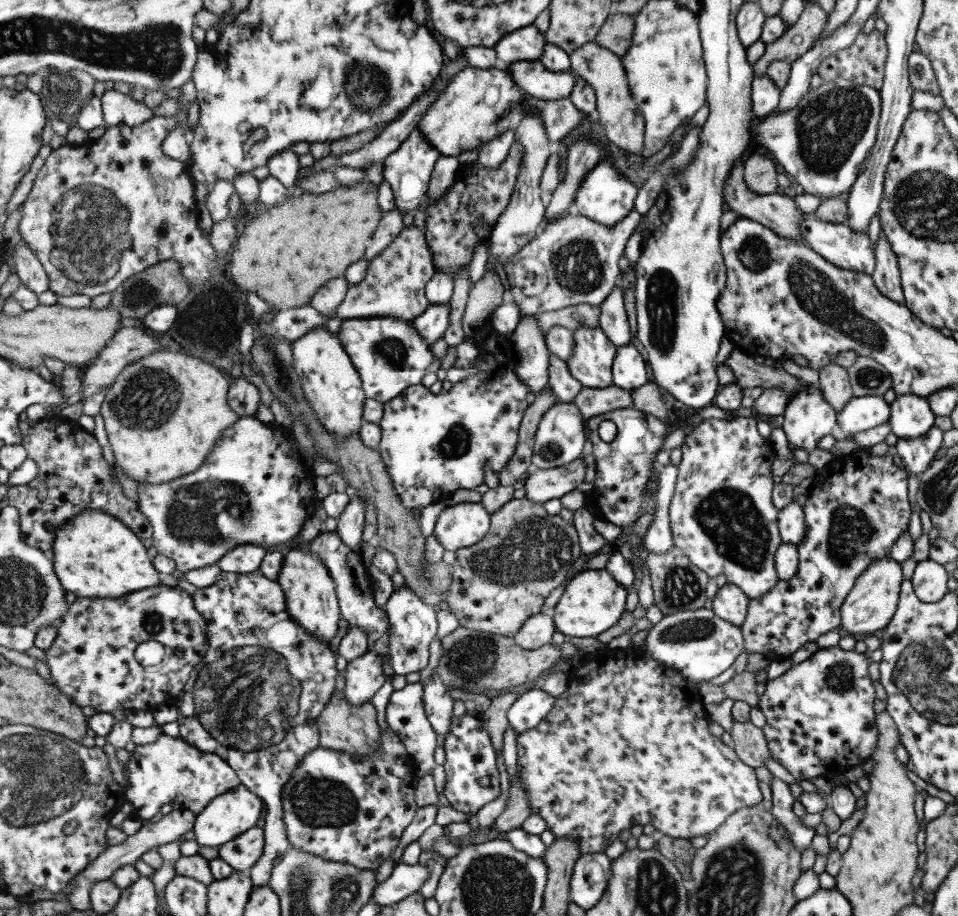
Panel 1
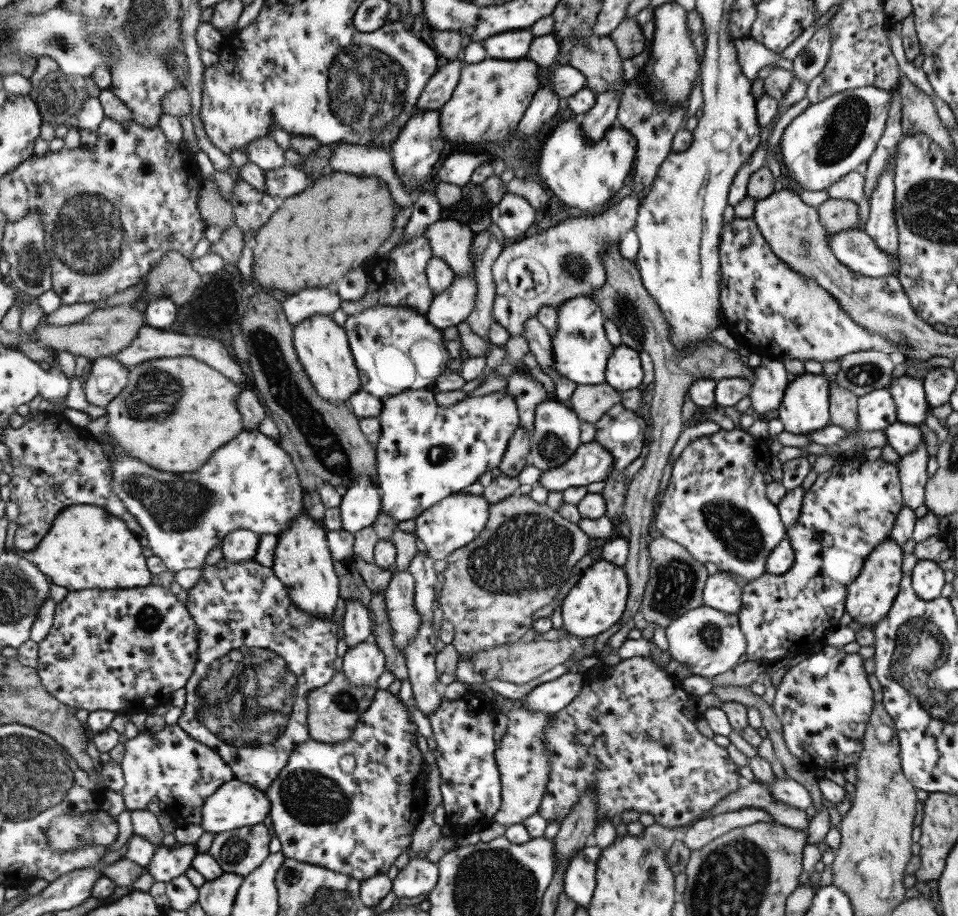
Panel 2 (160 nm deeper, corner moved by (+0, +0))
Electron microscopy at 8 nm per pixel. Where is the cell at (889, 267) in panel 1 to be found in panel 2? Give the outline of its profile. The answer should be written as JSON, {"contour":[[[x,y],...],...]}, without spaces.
{"contour":[[[895,146],[895,151],[888,158],[885,170],[879,175],[879,180],[877,180],[877,186],[875,190],[869,193],[869,198],[867,198],[867,206],[869,207],[869,216],[867,216],[867,222],[863,226],[863,232],[869,236],[875,246],[879,250],[883,250],[885,254],[889,254],[891,257],[895,257],[897,251],[897,225],[895,223],[895,216],[893,216],[893,168],[894,162],[896,161],[897,151]]]}

